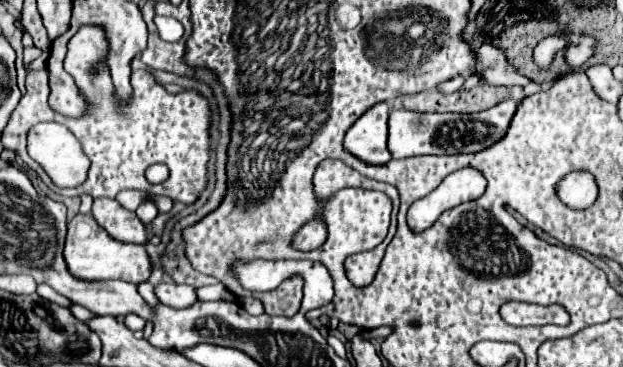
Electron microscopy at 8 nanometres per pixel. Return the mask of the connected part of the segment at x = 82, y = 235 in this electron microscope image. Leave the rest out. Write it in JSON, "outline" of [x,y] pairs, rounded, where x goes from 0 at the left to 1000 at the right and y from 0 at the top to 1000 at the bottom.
{"outline":[[[124,583],[111,605],[104,659],[104,714],[124,757],[133,763],[201,763],[210,774],[233,768],[242,752],[242,703],[226,665],[201,665],[181,654],[146,583]]]}

